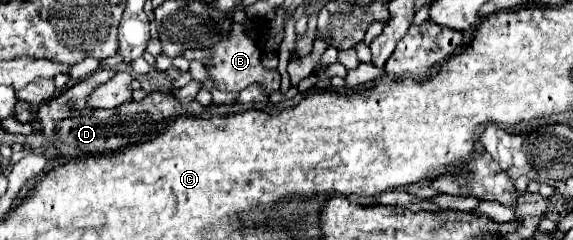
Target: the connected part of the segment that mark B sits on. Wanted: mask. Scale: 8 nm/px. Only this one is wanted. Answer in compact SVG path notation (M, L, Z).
M236 23L228 31L228 39L220 39L220 43L216 43L214 47L188 49L182 53L182 57L188 61L200 61L206 67L210 81L214 81L216 89L220 89L220 91L238 93L250 85L260 85L264 95L272 95L280 87L280 73L276 69L272 71L272 69L262 67L263 51L258 47L256 40L257 38L249 37L244 25Z

